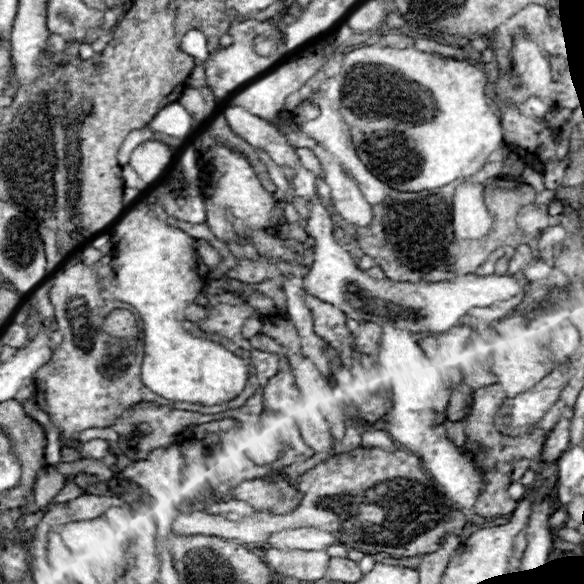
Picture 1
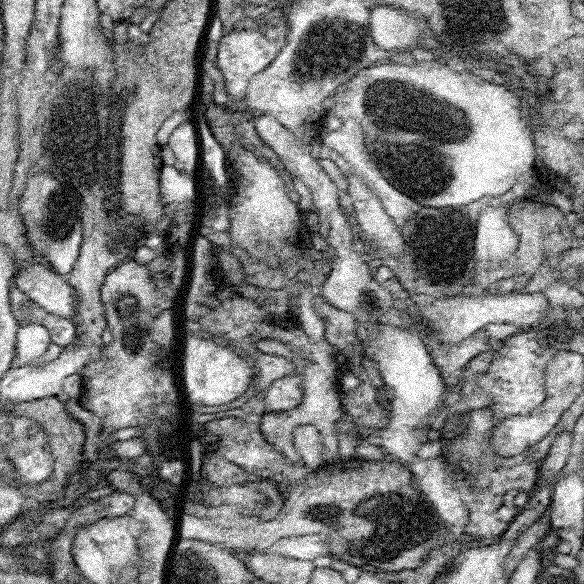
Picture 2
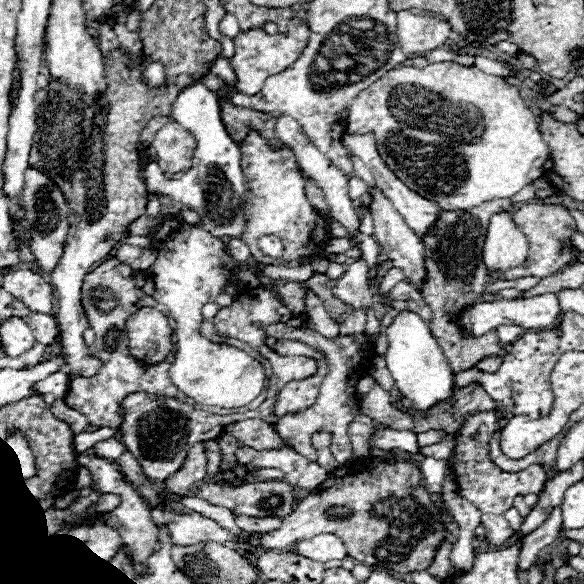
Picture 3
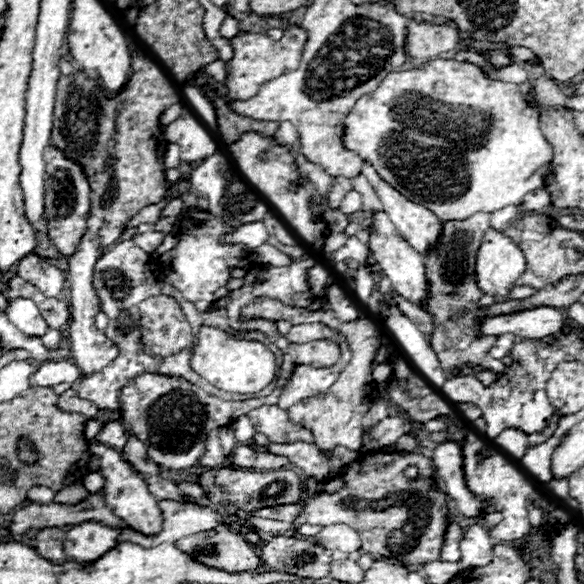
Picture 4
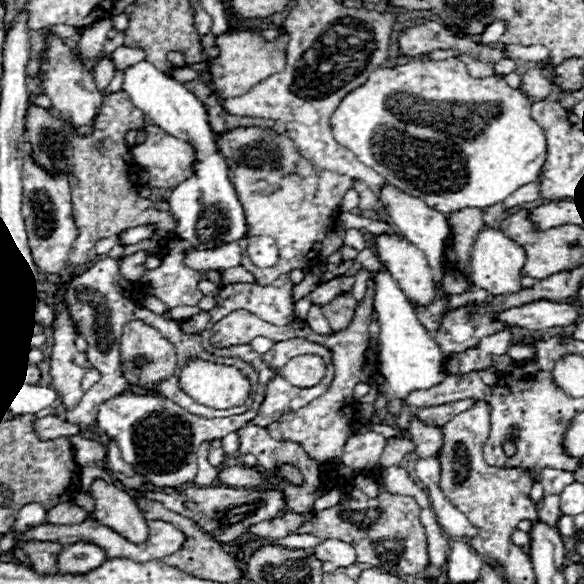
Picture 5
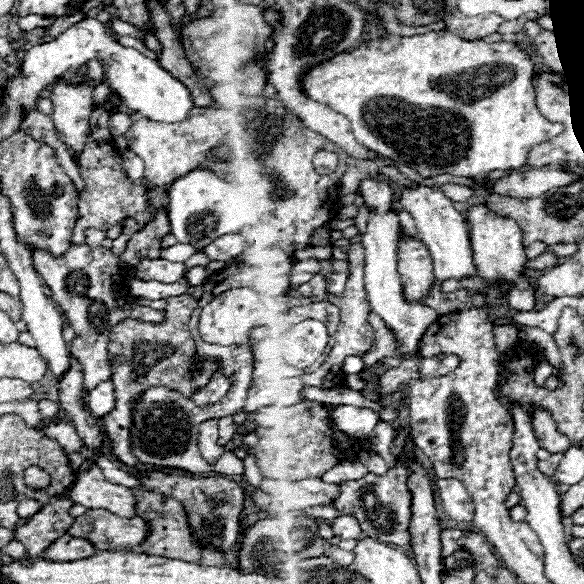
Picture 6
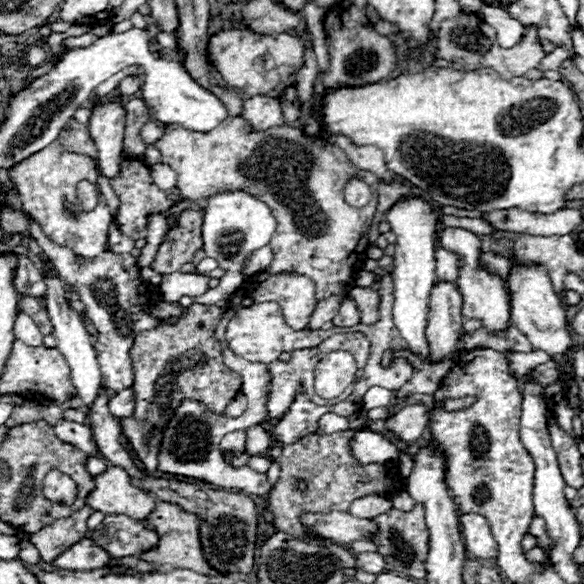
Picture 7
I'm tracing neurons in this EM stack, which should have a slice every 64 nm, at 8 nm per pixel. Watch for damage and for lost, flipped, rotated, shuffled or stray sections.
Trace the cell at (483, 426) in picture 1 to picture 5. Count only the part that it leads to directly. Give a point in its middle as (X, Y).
(494, 500)

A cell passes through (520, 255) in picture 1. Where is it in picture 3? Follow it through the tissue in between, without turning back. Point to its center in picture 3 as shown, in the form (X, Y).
(581, 274)

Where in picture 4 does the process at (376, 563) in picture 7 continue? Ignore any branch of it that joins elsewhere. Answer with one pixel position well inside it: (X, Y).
(336, 538)

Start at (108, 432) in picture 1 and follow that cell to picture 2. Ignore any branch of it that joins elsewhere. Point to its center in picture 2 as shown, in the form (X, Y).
(129, 433)

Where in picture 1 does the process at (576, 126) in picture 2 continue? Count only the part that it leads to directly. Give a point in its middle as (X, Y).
(534, 108)

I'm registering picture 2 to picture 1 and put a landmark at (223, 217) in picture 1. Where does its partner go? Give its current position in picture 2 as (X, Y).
(247, 225)

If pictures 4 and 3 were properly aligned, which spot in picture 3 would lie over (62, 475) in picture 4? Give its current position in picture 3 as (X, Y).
(55, 484)

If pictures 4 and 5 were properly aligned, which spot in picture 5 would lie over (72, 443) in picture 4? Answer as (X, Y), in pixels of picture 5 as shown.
(61, 462)

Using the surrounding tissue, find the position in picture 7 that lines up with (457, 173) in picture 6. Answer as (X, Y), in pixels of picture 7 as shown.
(489, 209)

